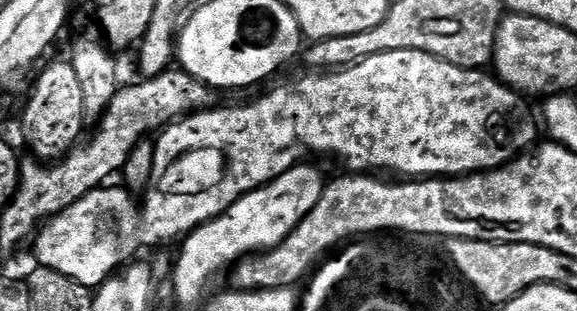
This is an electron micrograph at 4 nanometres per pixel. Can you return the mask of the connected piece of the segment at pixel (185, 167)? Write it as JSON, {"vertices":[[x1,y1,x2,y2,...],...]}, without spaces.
{"vertices":[[398,50,397,52,381,52,377,56,369,56,360,62,354,62,351,66,344,66,334,72,307,72,304,78,295,78,292,82,283,82,280,86,272,88,268,94,260,96,256,102,247,102,244,106,223,106,210,110,201,110,194,114,188,114,182,120,176,120,166,127,158,135,155,142,155,167,151,177,153,185,146,191,147,199,143,202,143,211,135,218,135,234,127,226,123,226,123,194,122,189,107,190,100,188,86,194,81,201,75,202,69,208,65,208,60,214,48,218,39,227,34,235,35,258,40,267,45,270,56,270,61,276,69,276,81,284,92,288,98,288,112,277,120,269,119,262,128,261,127,254,135,254,139,245,146,240,149,245,155,246,158,242,171,242,174,238,182,239,198,226,204,226,213,218,219,218,225,214,234,202,242,194,253,192,257,188,267,185,277,176,289,172,295,166,304,161,306,154,336,154,341,161,347,162,346,169,351,172,387,172,392,170,392,175,402,176,407,180,420,178,447,178,448,176,462,176,464,174,481,174,485,170,495,170,498,166,504,166,507,162,518,158,536,141,535,126,527,119,527,106,518,90,513,90,500,82,494,73,478,70,463,70,460,66,449,64,440,58,434,58,429,52,420,50]]}

